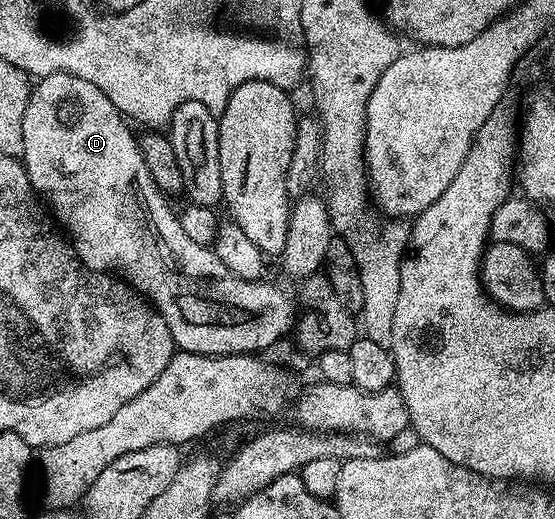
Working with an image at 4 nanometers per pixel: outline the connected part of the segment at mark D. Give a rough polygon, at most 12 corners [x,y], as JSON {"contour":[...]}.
{"contour":[[44,75],[21,160],[73,251],[180,350],[252,355],[294,296],[187,236],[105,93]]}

